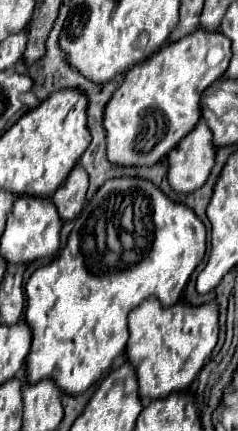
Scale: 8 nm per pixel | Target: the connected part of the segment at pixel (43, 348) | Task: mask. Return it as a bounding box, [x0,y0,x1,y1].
[24,177,206,395]

